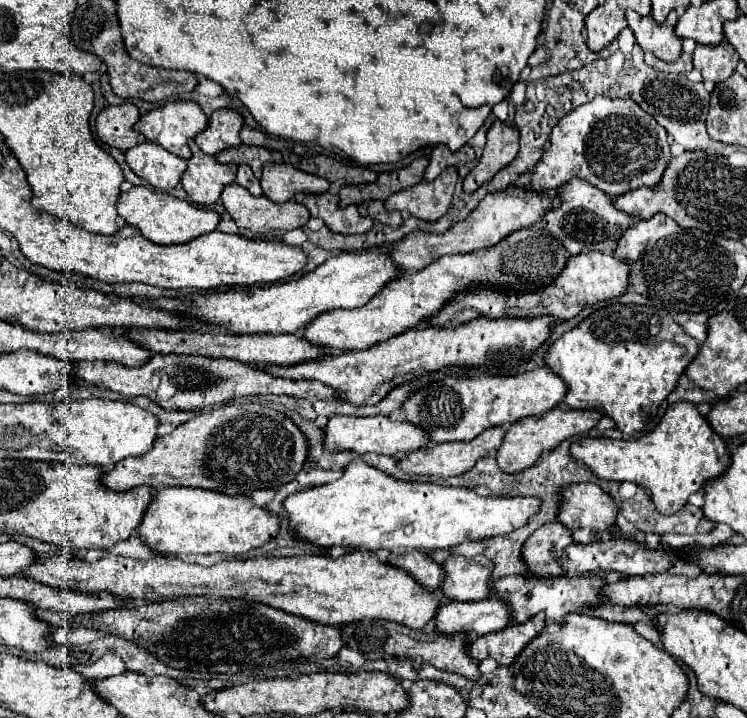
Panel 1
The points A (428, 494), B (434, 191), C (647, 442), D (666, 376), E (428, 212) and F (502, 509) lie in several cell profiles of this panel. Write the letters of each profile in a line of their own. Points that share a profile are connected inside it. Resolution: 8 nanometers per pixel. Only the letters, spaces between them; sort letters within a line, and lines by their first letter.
A F
B E
C
D

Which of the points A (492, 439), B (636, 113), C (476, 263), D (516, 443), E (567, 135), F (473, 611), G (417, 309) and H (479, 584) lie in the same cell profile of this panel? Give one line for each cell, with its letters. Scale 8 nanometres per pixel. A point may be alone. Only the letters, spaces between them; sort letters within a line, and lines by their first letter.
A
B E
C G
D
F
H

